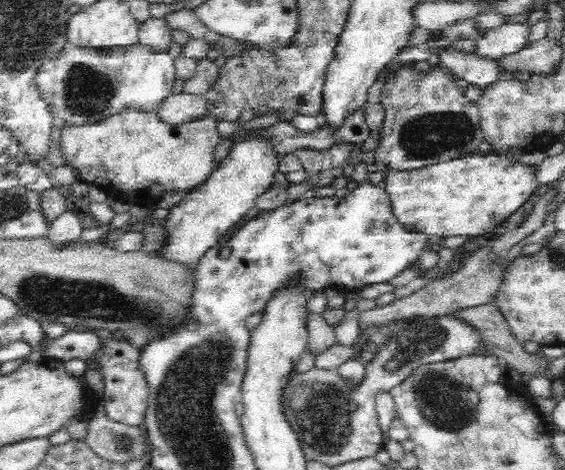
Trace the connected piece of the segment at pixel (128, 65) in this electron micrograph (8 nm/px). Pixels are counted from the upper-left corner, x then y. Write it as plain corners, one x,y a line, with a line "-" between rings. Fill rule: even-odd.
140,42
126,47
112,47
107,51
68,46
55,60
51,60
39,68
36,84
57,121
63,119
66,125
89,124
101,120
103,117
111,116
121,108
141,109
141,111
147,112
157,111
162,100
171,95
176,79
175,59
169,52
152,51

